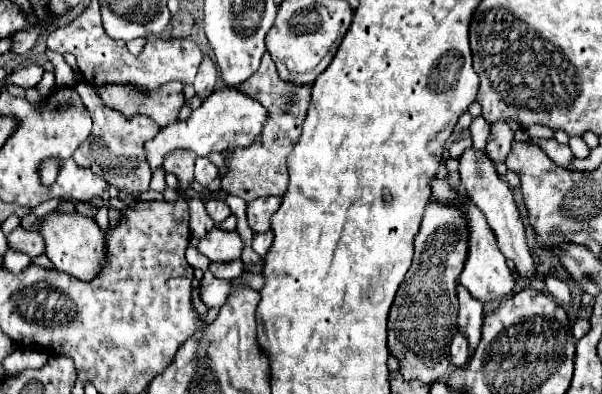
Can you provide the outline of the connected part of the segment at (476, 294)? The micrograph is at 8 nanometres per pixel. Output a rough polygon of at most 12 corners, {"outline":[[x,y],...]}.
{"outline":[[444,179],[434,199],[458,205],[470,249],[460,283],[482,305],[510,297],[516,277],[482,211]]}

